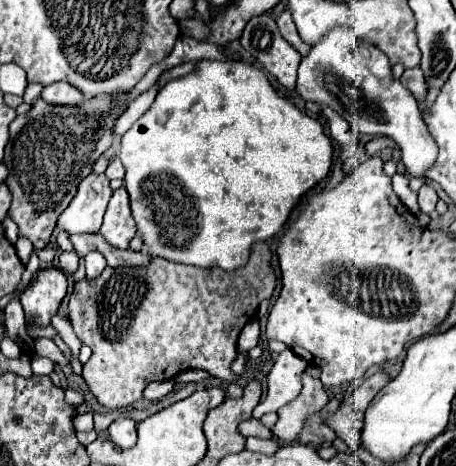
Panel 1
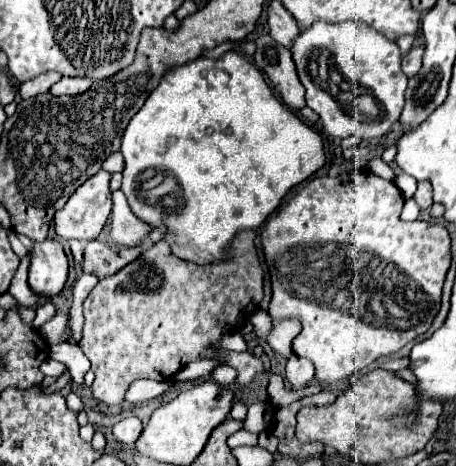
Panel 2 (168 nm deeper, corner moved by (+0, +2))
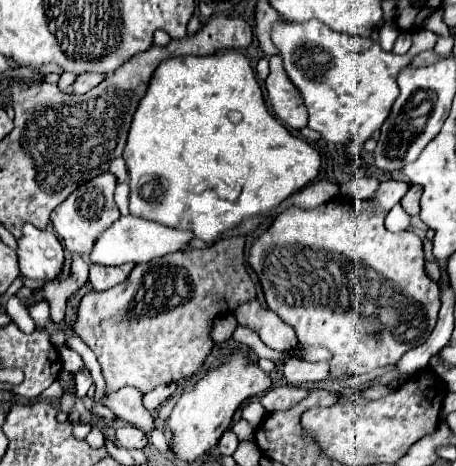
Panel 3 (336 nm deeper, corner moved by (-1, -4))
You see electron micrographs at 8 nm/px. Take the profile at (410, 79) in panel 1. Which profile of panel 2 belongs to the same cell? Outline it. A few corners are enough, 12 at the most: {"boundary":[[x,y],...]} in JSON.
{"boundary":[[423,45],[413,47],[403,55],[401,67],[407,77],[419,71]]}

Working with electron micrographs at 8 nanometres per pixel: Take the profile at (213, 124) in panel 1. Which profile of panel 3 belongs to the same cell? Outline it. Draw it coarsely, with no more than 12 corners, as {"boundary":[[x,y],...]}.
{"boundary":[[238,51],[154,71],[130,215],[212,245],[318,175]]}

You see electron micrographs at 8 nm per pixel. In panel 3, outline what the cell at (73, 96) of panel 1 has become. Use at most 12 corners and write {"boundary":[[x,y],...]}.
{"boundary":[[84,73],[74,81],[72,93],[88,93],[104,81],[102,75]]}

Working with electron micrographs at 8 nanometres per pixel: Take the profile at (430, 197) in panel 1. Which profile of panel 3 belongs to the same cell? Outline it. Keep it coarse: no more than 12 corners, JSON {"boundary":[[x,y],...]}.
{"boundary":[[410,185],[400,203],[410,215],[420,213],[422,187]]}

